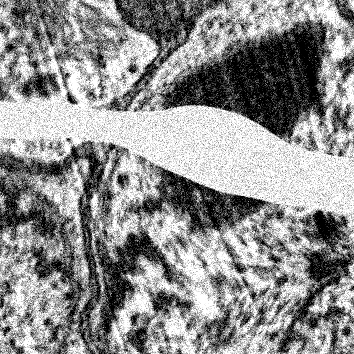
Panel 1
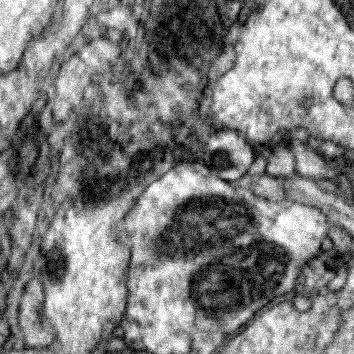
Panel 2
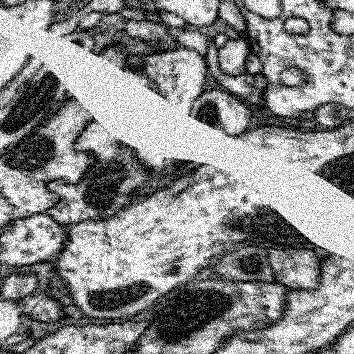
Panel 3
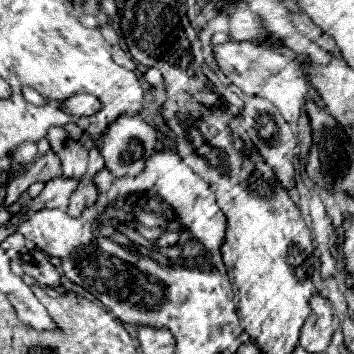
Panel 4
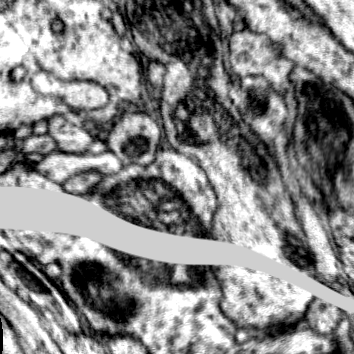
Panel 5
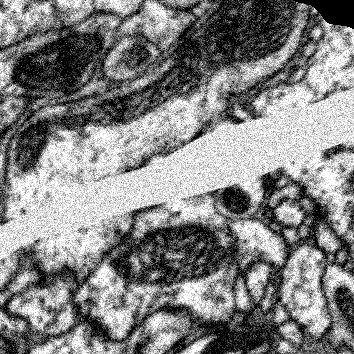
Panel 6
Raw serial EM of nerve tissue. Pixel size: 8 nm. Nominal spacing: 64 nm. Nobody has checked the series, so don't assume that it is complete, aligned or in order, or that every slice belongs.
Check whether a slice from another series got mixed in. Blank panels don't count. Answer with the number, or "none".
1

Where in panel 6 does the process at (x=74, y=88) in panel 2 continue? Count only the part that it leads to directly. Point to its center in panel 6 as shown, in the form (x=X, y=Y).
(x=159, y=24)

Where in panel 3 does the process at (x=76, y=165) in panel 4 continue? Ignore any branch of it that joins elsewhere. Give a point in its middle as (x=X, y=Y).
(x=232, y=60)

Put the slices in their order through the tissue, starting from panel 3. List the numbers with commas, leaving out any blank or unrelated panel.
3, 6, 5, 4, 2

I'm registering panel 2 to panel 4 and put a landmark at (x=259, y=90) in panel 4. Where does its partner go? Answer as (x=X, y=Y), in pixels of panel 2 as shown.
(x=96, y=88)

